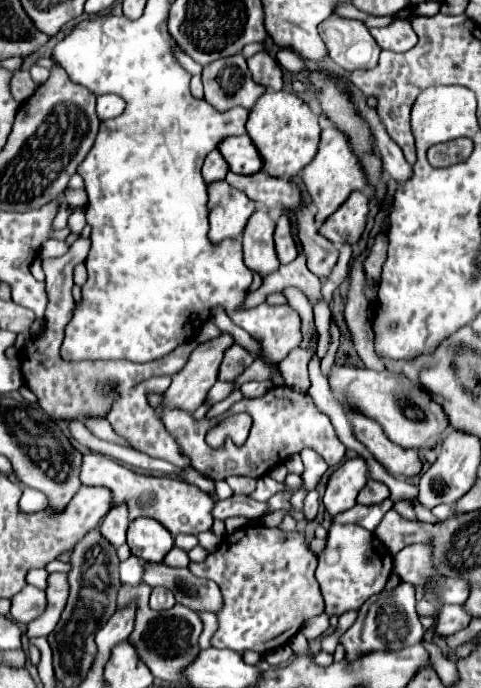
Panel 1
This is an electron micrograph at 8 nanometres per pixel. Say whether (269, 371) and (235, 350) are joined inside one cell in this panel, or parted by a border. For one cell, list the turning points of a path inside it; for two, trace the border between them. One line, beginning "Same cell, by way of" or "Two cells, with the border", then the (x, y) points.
Two cells, with the border (234, 381), (256, 360), (256, 358)

